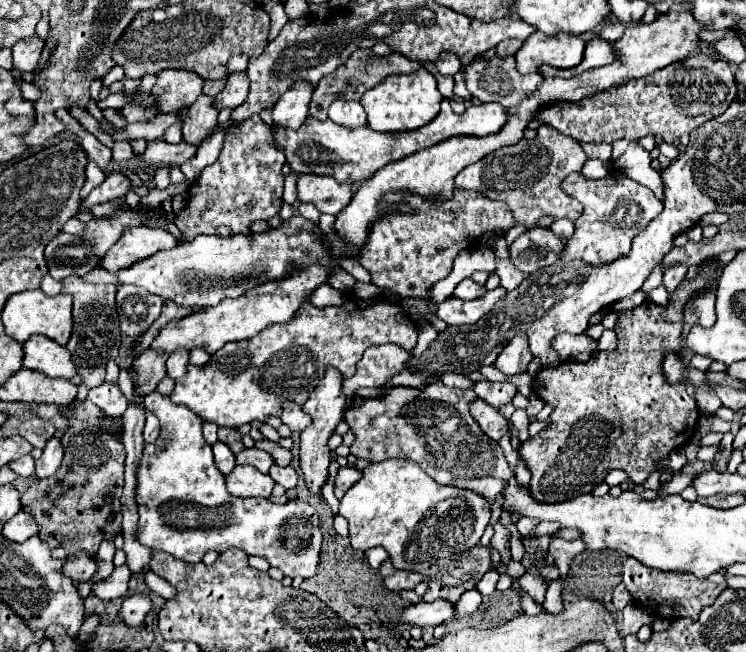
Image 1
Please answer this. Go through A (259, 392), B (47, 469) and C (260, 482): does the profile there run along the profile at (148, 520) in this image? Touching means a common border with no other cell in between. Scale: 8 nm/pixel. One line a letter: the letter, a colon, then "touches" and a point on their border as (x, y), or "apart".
A: touches (187, 407)
B: apart
C: touches (239, 496)

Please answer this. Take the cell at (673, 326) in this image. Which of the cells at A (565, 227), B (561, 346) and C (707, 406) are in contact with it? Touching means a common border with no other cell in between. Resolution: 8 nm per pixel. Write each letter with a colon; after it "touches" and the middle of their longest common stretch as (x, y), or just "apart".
A: apart
B: touches (580, 361)
C: touches (697, 406)

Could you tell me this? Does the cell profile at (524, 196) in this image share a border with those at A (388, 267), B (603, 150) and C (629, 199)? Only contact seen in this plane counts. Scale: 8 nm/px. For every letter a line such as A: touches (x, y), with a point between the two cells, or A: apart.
A: touches (491, 199)
B: touches (583, 150)
C: touches (570, 195)

